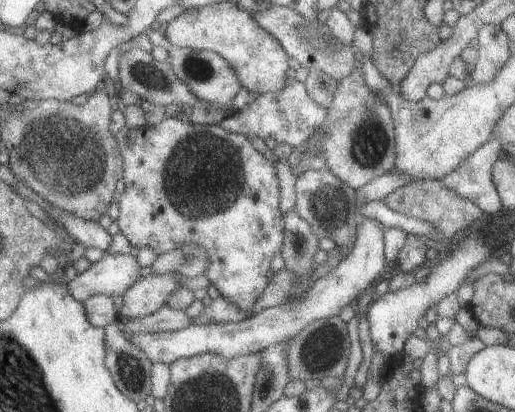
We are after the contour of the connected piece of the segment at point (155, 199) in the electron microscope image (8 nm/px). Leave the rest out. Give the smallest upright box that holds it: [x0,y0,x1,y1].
[114,117,282,311]

